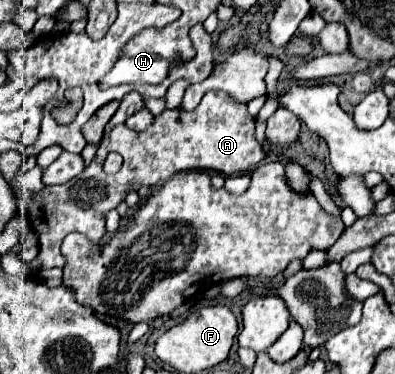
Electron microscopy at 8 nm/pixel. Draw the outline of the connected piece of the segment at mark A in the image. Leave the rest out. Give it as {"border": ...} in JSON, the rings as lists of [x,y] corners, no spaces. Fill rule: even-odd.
{"border":[[[215,90],[207,92],[191,112],[181,108],[165,110],[145,132],[133,132],[125,124],[115,126],[99,146],[93,162],[83,170],[83,180],[75,184],[45,186],[35,194],[35,198],[27,200],[27,216],[33,222],[33,230],[39,234],[37,260],[41,262],[41,270],[65,266],[59,246],[69,232],[81,232],[93,244],[101,244],[107,234],[107,212],[117,208],[129,192],[139,190],[141,186],[159,186],[183,170],[207,170],[223,176],[239,176],[249,168],[255,168],[265,158],[265,152],[253,132],[255,120],[247,114],[247,108]],[[109,152],[119,152],[125,160],[123,168],[113,176],[103,174],[103,162]]]}

